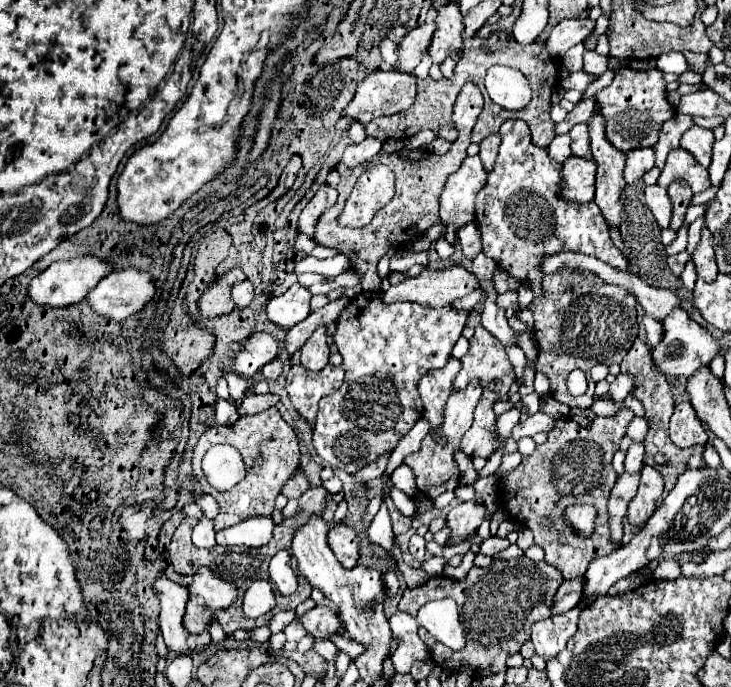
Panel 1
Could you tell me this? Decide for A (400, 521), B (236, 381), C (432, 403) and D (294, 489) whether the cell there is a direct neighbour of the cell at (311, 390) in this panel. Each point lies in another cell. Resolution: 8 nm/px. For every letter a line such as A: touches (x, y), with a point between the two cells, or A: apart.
A: apart
B: apart
C: apart
D: apart

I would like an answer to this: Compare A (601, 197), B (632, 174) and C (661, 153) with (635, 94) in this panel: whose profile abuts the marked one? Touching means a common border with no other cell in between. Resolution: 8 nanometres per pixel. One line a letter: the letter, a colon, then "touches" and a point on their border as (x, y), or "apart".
A: touches (606, 133)
B: touches (638, 147)
C: touches (660, 129)

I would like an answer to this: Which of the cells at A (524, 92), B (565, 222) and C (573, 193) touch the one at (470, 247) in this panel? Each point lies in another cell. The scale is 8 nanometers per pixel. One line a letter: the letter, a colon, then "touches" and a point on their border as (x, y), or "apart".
A: apart
B: touches (480, 234)
C: apart

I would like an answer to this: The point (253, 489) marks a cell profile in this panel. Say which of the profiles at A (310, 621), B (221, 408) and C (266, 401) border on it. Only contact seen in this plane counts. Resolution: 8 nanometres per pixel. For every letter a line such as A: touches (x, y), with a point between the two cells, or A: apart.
A: apart
B: touches (226, 425)
C: touches (256, 413)

